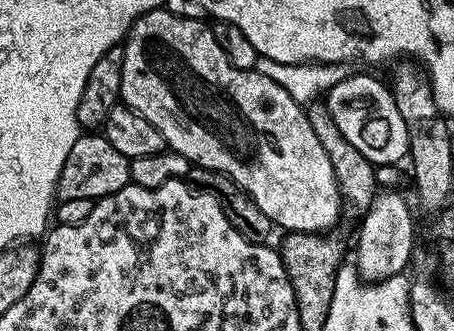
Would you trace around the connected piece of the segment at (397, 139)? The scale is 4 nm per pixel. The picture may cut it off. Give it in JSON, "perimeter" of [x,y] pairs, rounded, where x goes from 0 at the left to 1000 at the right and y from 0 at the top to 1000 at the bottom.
{"perimeter":[[[771,221],[747,257],[738,257],[711,308],[725,326],[738,378],[747,378],[747,402],[800,462],[824,498],[874,498],[901,462],[896,378],[888,378],[888,353],[866,302],[863,272],[848,263],[822,227],[786,227]]]}

